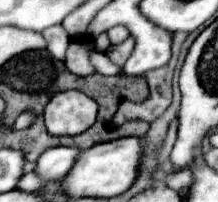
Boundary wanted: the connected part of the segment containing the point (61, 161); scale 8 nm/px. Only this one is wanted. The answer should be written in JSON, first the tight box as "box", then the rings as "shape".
{"box":[37,146,83,182],"shape":[[[65,146],[51,148],[39,156],[37,172],[41,176],[45,176],[49,182],[59,180],[69,172],[69,168],[73,168],[73,164],[77,162],[77,156],[81,152],[83,152],[81,148],[65,148]]]}

